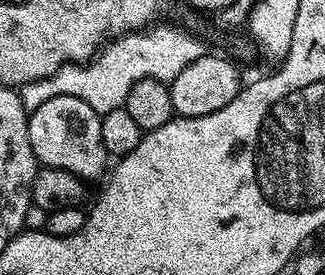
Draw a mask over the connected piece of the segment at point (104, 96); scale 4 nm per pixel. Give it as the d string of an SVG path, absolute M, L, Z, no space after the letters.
M142 30L117 37L109 41L86 65L64 64L54 75L24 84L18 90L23 108L31 114L44 102L58 96L81 98L91 109L101 114L121 108L136 82L153 79L169 84L186 66L205 55L198 52L196 44L190 44L190 48L188 44L172 46L174 52L152 52L152 40L142 38Z

